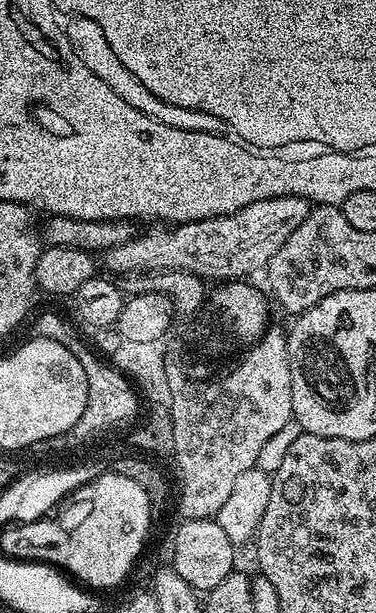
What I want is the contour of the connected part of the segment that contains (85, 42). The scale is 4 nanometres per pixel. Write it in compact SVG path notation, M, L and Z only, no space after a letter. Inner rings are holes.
M70 16L68 22L65 23L64 31L76 58L80 58L80 62L84 62L84 66L88 66L88 70L92 70L92 74L100 78L100 82L105 82L115 94L120 94L120 98L124 98L128 106L140 110L140 114L148 114L148 118L156 118L156 122L164 122L164 126L176 126L176 130L196 130L200 134L217 136L227 135L226 124L220 122L220 118L215 118L213 114L204 114L204 110L192 110L184 106L172 106L172 102L164 102L164 98L156 98L156 94L152 94L152 90L147 90L140 83L140 78L136 78L136 74L132 74L132 70L128 70L128 66L124 66L124 62L120 62L116 54L112 54L112 46L108 46L108 38L104 38L104 30L100 30L96 22L83 16Z

